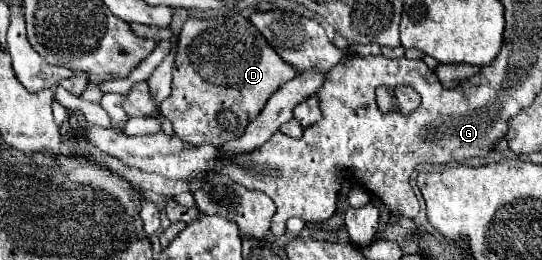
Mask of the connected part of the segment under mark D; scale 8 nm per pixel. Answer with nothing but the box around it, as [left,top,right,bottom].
[160,16,296,146]

